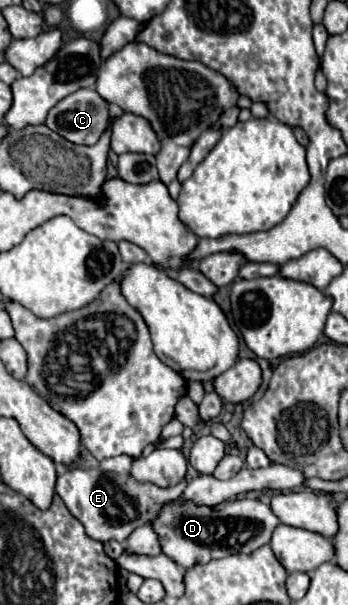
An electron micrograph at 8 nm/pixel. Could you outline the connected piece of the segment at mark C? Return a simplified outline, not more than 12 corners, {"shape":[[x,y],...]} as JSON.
{"shape":[[91,88],[57,102],[45,122],[73,144],[95,144],[109,126]]}

